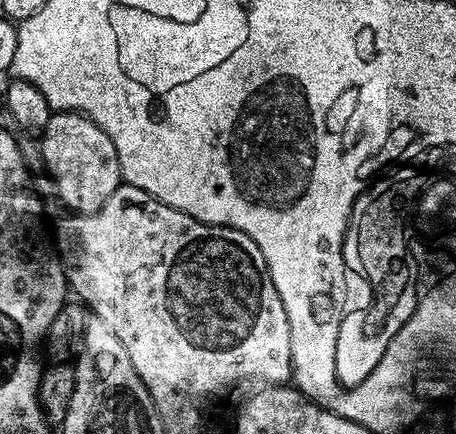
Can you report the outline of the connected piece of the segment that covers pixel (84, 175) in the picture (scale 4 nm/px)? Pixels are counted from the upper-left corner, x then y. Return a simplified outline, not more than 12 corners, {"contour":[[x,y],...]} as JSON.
{"contour":[[57,111],[38,143],[57,198],[96,212],[122,181],[114,142]]}

